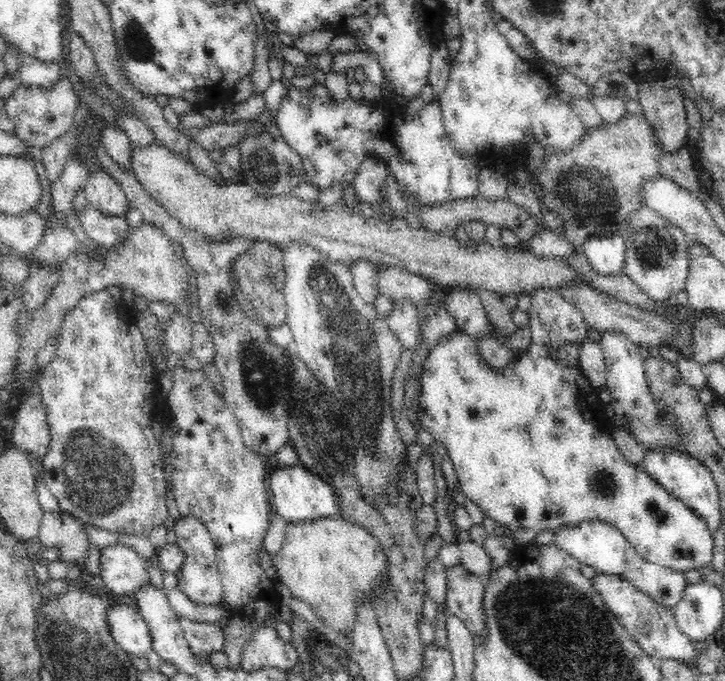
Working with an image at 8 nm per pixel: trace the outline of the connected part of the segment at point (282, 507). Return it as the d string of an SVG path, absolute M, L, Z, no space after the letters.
M277 466L270 476L269 490L276 512L288 523L302 524L332 517L344 519L345 509L341 505L341 495L337 494L332 482L326 482L326 479L320 478L304 466L290 468Z

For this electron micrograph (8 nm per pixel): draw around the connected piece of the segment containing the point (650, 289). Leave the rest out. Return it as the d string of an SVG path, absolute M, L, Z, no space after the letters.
M650 207L630 217L628 226L622 234L626 245L626 268L623 274L630 276L630 279L642 288L642 292L656 301L665 302L669 296L685 290L690 266L694 262L690 250L696 240Z

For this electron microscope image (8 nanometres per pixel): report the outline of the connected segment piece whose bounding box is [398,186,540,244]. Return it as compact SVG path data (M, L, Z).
M400 188L401 197L406 203L408 212L415 219L425 223L430 230L455 231L459 225L466 224L469 221L480 221L484 224L496 224L500 229L512 230L526 244L534 234L538 234L540 224L532 214L528 214L524 208L519 208L514 201L508 198L491 201L484 198L466 198L464 200L455 200L452 202L434 202L434 204L419 204L417 194L410 192L406 188Z

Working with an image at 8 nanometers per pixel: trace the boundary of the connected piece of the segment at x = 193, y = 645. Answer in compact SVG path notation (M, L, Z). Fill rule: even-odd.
M178 616L186 644L194 656L222 651L224 631L218 622L194 622Z

